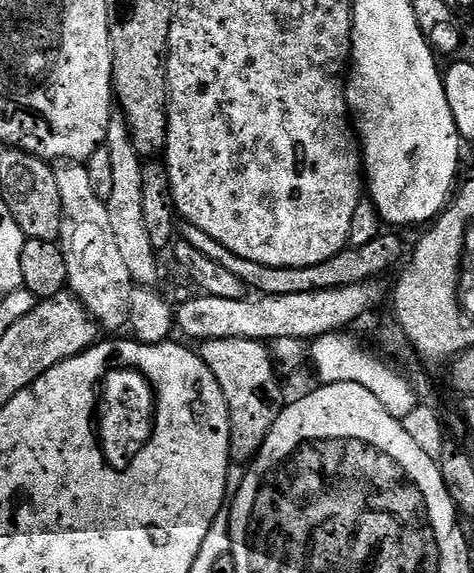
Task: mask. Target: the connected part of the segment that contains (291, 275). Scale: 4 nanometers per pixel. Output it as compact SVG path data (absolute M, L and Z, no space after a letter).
M184 224L179 231L180 238L190 243L195 250L202 252L207 259L222 264L227 271L233 272L245 283L248 290L262 296L271 295L297 295L317 293L320 290L341 289L344 286L361 285L365 281L376 280L383 277L393 265L401 259L404 260L403 243L395 235L382 233L371 243L354 249L346 247L323 263L305 268L275 268L267 267L266 264L254 263L251 260L237 256L233 251L227 250L223 244L213 239L207 232L202 231L194 225Z

